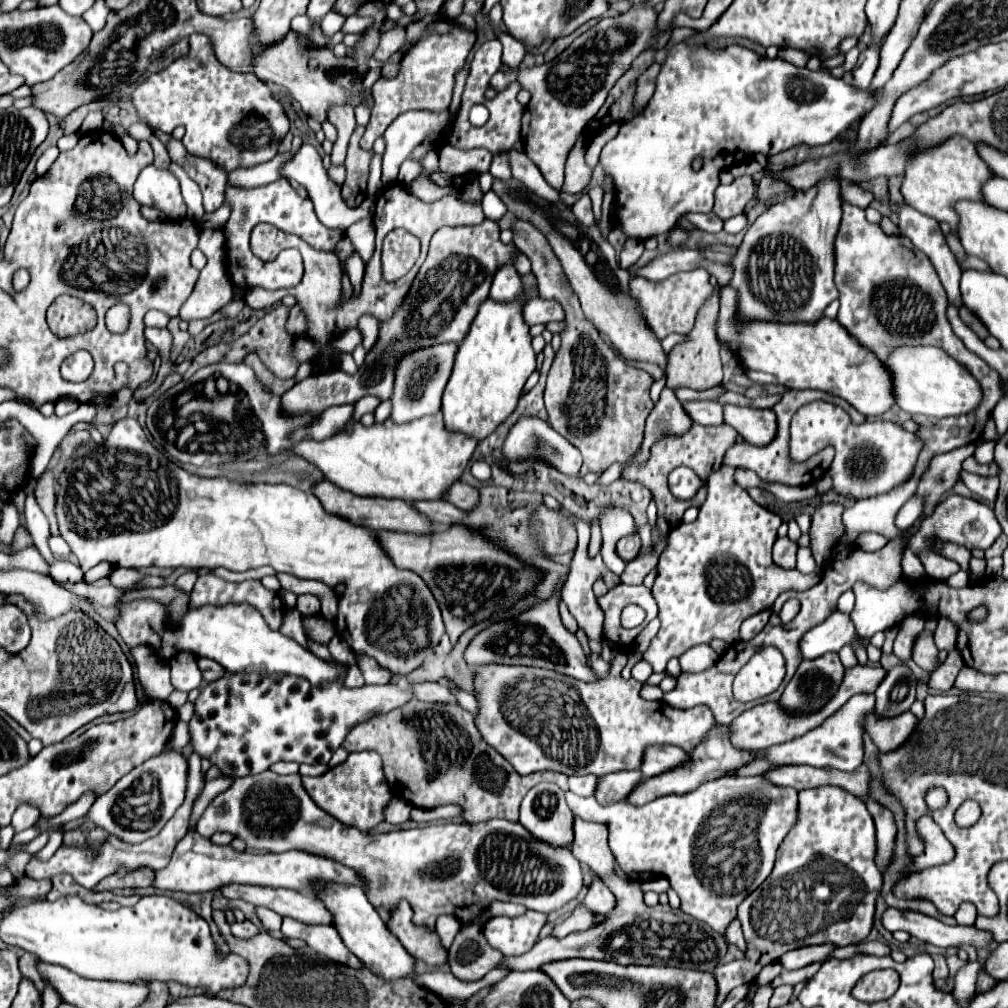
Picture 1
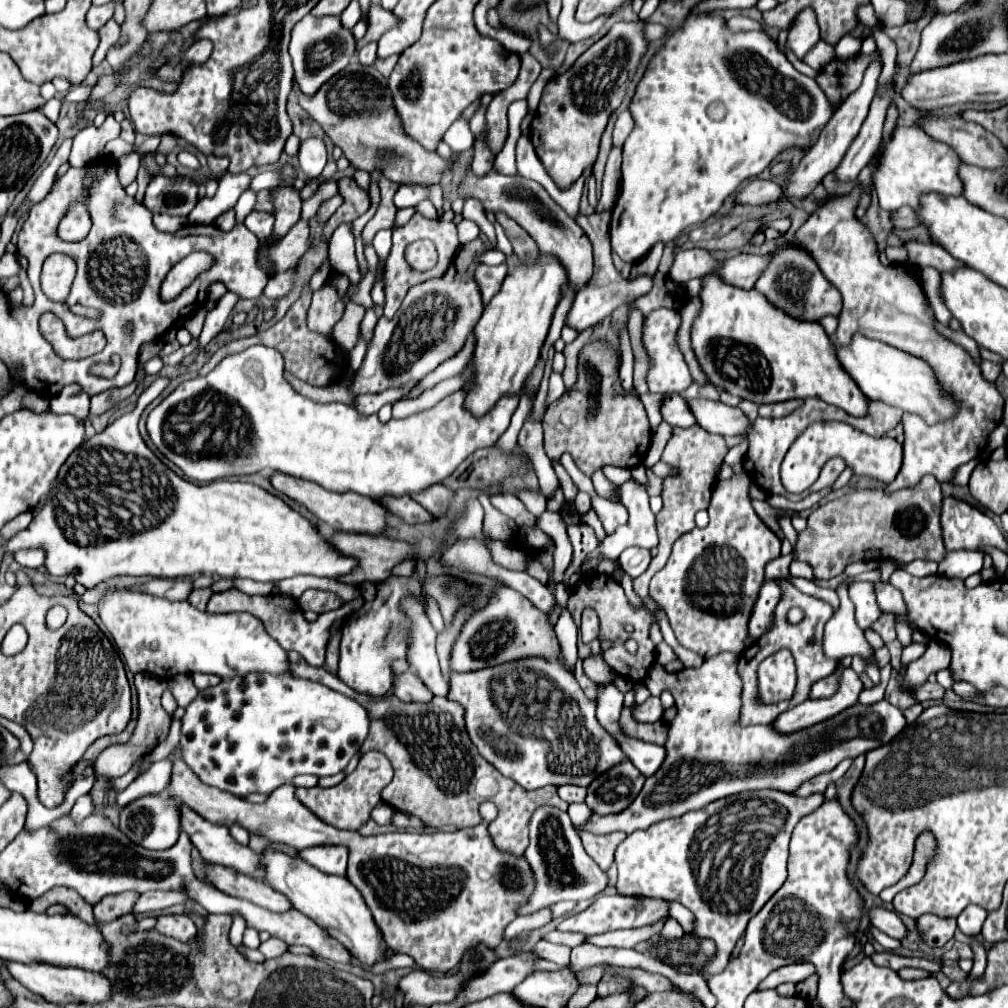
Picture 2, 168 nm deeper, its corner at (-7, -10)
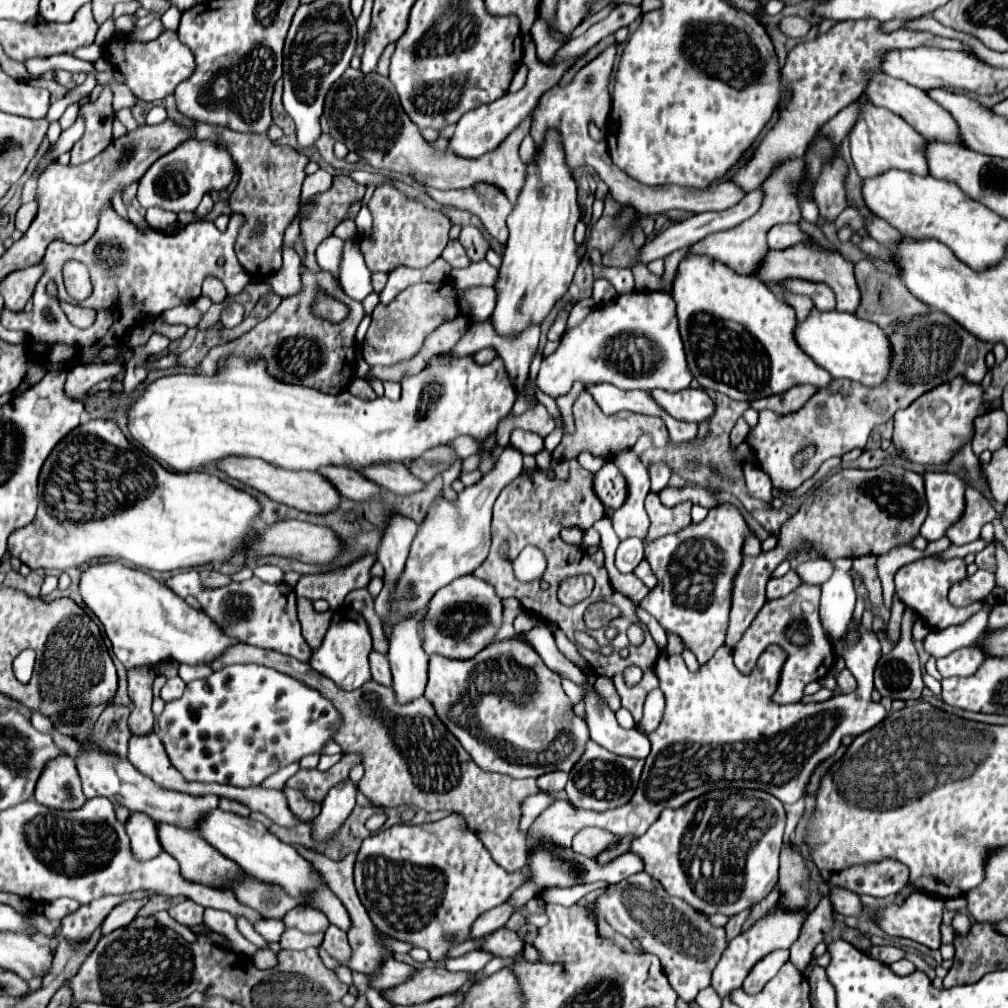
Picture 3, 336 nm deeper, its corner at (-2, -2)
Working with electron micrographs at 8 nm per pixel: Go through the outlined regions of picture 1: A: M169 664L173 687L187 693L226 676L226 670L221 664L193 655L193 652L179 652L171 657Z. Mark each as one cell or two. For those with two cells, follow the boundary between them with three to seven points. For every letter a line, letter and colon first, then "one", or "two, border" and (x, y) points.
A: two, border (198, 657), (197, 667), (200, 670), (204, 684)

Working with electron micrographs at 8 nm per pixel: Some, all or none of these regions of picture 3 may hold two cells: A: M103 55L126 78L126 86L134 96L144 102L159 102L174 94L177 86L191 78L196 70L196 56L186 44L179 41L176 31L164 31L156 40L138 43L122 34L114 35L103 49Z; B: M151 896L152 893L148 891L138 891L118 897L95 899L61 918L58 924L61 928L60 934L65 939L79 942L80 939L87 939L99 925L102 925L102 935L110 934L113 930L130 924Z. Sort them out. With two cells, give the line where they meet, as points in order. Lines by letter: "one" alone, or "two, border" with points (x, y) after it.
A: one
B: two, border (149, 897), (130, 898), (117, 903), (102, 920), (102, 924)

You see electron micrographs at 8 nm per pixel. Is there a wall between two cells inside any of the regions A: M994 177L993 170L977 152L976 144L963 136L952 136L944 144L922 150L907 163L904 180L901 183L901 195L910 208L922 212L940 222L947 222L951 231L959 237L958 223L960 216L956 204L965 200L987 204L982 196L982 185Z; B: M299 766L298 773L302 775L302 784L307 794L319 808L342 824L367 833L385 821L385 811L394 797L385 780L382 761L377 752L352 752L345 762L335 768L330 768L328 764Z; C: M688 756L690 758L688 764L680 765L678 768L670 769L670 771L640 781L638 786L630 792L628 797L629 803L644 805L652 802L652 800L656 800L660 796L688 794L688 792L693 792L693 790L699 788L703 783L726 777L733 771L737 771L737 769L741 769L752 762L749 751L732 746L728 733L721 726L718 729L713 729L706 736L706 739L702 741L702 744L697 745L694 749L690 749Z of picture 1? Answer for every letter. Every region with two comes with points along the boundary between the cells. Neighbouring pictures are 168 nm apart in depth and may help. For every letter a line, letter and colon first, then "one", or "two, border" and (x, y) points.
A: one
B: two, border (329, 769), (319, 775), (304, 775), (302, 777)
C: one

